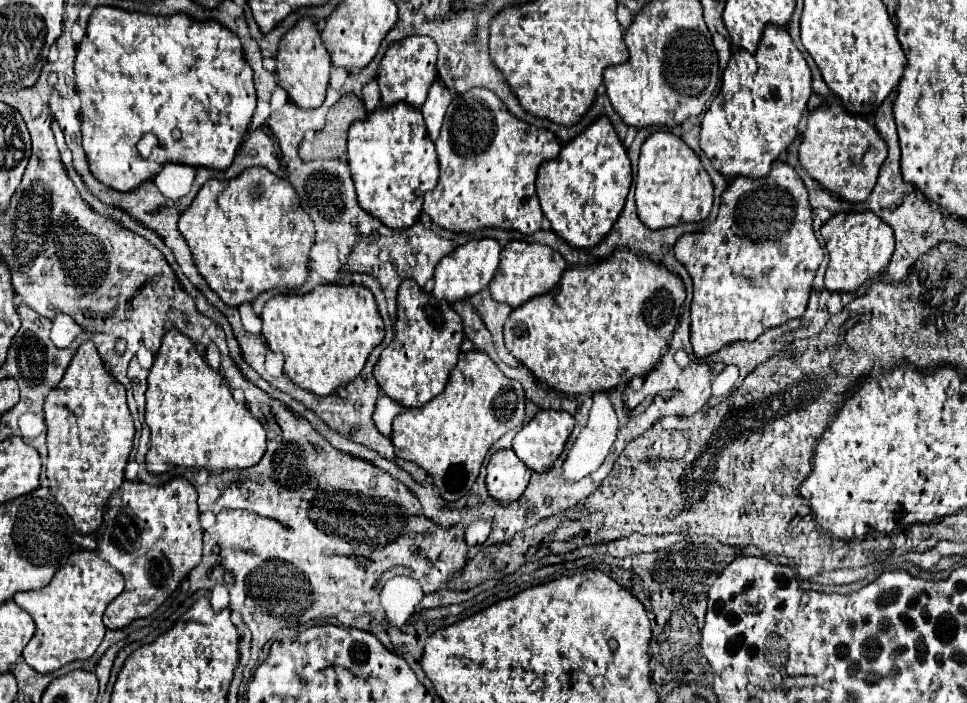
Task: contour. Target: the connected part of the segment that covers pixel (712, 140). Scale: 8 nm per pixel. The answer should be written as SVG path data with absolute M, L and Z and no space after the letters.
M771 24L769 28L765 28L759 50L755 54L739 50L737 54L731 56L729 66L723 74L721 92L713 98L709 110L701 118L701 150L711 160L713 168L727 178L767 176L773 166L771 162L779 160L779 156L799 134L799 120L807 106L809 96L811 96L811 70L803 54L793 44L787 28Z

